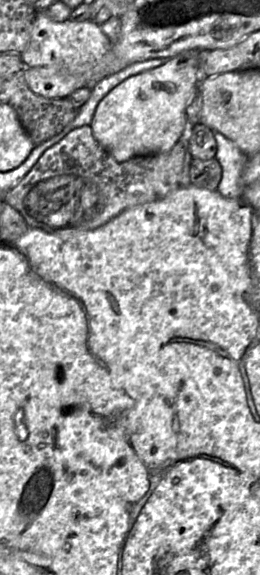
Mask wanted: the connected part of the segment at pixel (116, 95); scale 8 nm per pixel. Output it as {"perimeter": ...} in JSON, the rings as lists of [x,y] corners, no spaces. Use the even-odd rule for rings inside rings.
{"perimeter":[[[184,51],[160,67],[131,76],[112,89],[98,104],[90,124],[97,142],[117,161],[170,150],[182,135],[187,107],[201,82],[206,51]]]}

